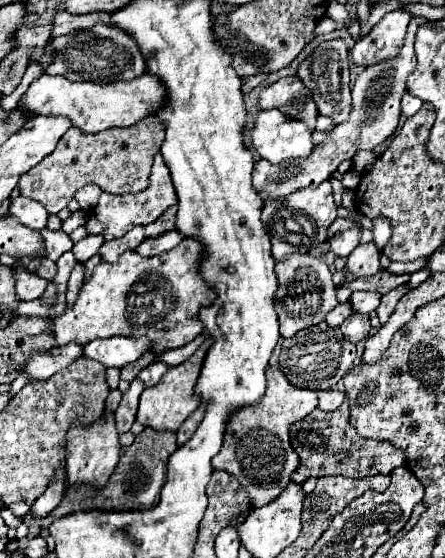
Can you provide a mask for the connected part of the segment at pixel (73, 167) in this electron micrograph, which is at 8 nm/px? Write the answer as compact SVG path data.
M153 115L125 129L113 127L87 135L77 129L69 129L57 143L57 149L21 177L19 191L23 197L39 201L47 213L59 213L73 199L73 193L87 183L95 183L103 191L117 195L139 193L147 185L153 155L161 149L163 139L165 127Z

